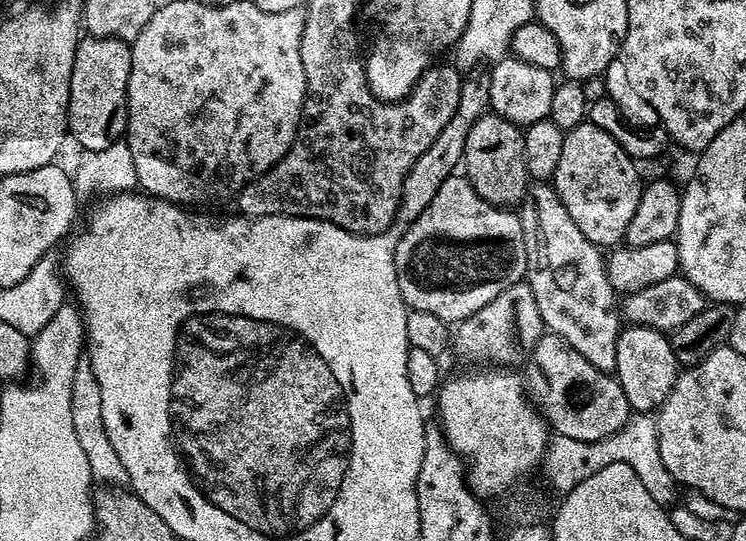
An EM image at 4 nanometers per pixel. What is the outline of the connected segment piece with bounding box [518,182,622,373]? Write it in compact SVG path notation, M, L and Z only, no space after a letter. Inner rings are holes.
M531 183L518 206L518 215L522 222L522 236L526 251L525 281L534 292L545 329L553 335L562 337L592 366L597 366L607 373L615 371L617 338L622 331L622 324L618 311L618 294L610 286L607 263L599 245L590 242L582 230L575 225L551 183Z

